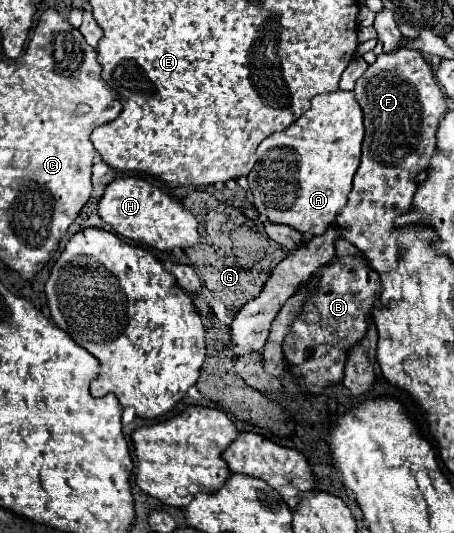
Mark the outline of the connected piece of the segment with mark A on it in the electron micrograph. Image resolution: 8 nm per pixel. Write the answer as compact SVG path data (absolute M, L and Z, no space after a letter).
M335 90L313 98L311 108L297 122L293 122L281 132L271 134L257 148L257 164L247 176L255 208L269 220L289 224L301 234L309 236L323 234L347 204L353 176L361 162L361 142L363 142L363 112L353 92Z

